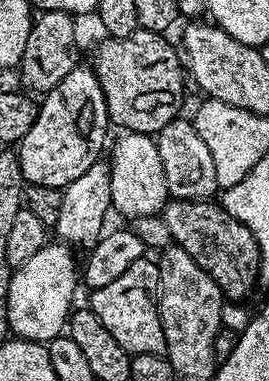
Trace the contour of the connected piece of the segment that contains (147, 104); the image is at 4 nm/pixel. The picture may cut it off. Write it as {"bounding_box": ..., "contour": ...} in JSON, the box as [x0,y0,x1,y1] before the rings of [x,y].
{"bounding_box":[96,28,184,134],"contour":[[[139,28],[126,39],[119,39],[99,55],[99,65],[96,65],[96,73],[99,85],[102,86],[105,103],[109,110],[109,124],[116,127],[120,125],[124,131],[131,134],[155,134],[157,119],[165,115],[174,115],[178,111],[178,103],[184,97],[184,65],[178,50],[172,47],[171,43],[163,32],[144,30]]]}

